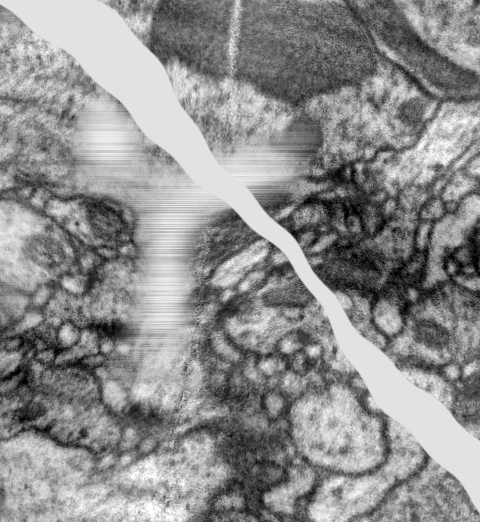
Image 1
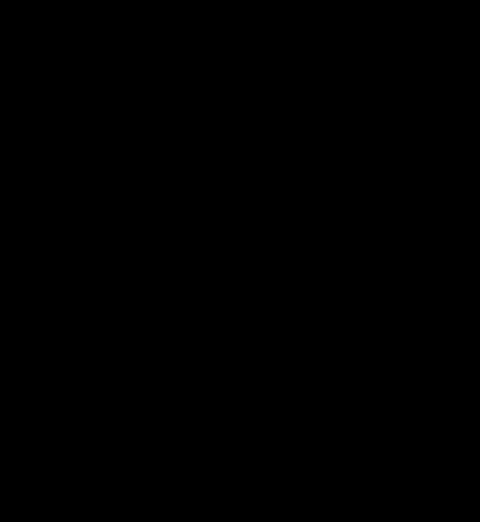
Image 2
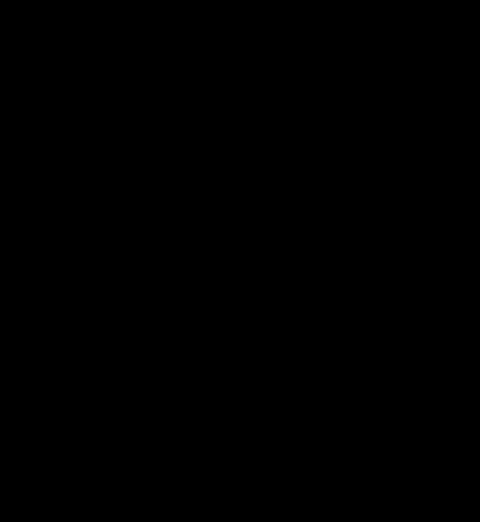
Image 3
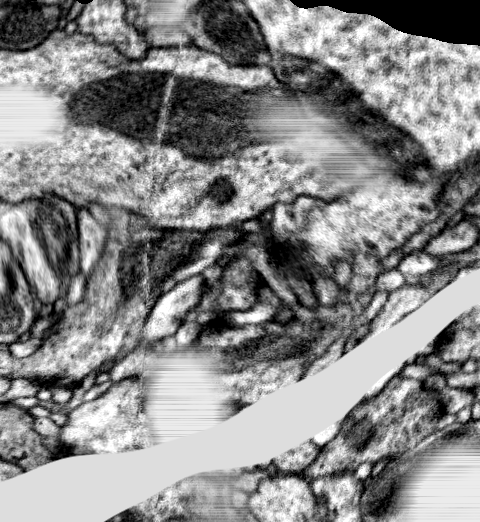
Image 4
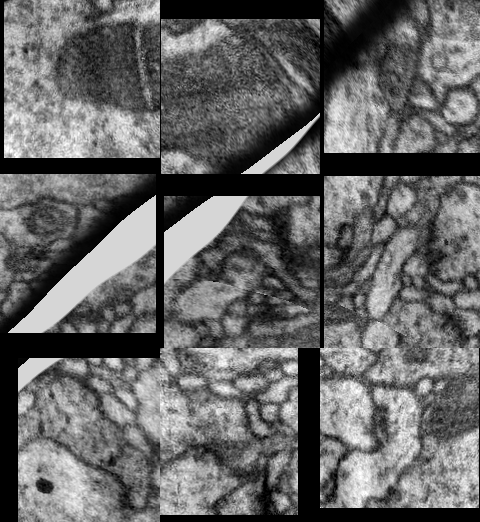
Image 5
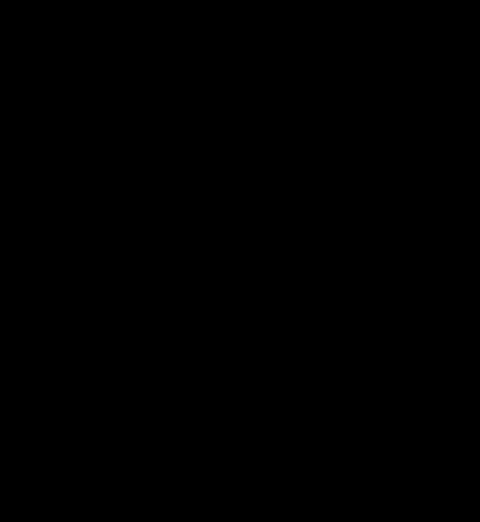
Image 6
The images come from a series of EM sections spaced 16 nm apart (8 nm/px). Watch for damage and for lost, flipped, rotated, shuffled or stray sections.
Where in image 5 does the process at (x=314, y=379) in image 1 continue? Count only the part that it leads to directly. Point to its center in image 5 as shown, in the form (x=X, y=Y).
(x=278, y=393)

